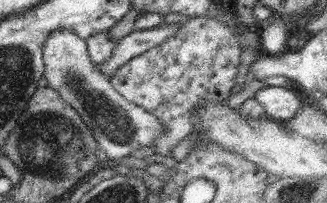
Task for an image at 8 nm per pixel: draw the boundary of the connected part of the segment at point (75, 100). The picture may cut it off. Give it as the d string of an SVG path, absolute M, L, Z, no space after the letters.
M69 29L49 31L42 48L43 77L63 102L69 104L89 128L93 139L109 159L129 156L136 149L153 148L153 141L165 133L165 126L142 107L129 103L110 84L107 75L97 73L84 40Z

